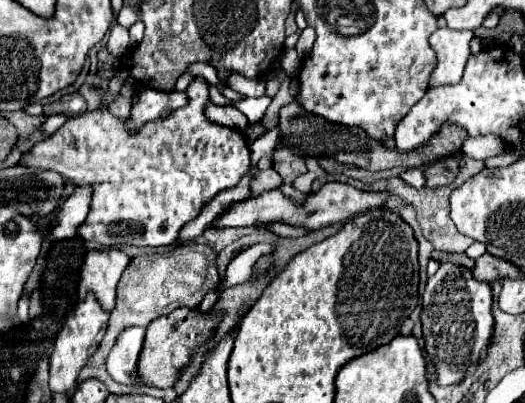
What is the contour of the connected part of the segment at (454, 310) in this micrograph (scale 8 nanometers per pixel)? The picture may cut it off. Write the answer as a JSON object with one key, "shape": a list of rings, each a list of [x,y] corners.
{"shape":[[[442,263],[440,269],[428,279],[422,297],[422,329],[426,353],[438,369],[438,383],[452,385],[464,379],[466,369],[476,365],[486,351],[492,331],[492,291],[484,281],[476,281],[472,271],[454,263]]]}

